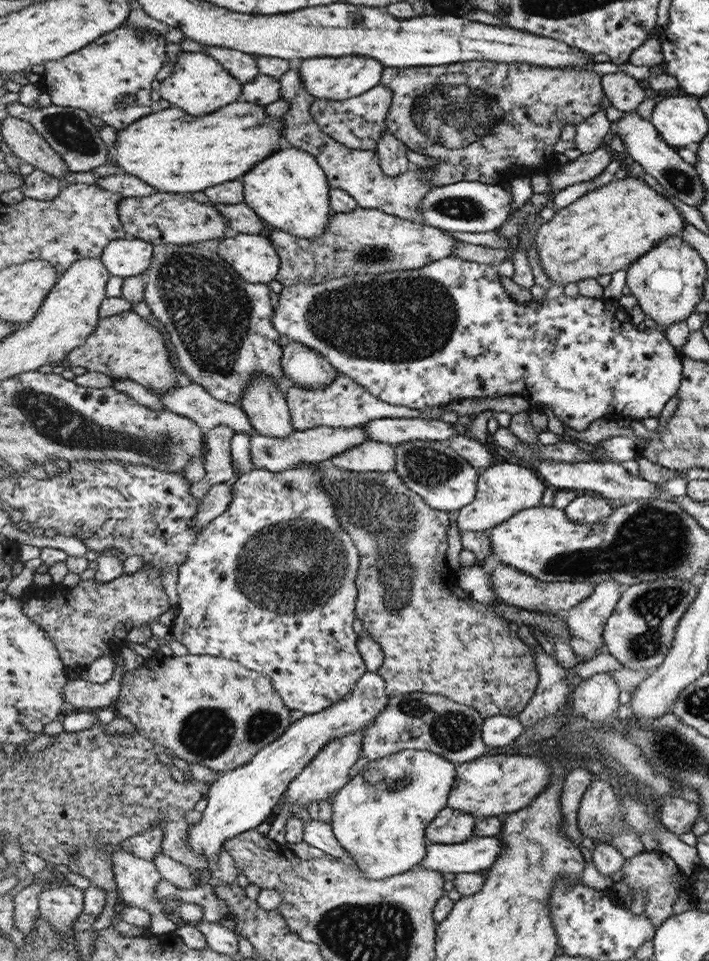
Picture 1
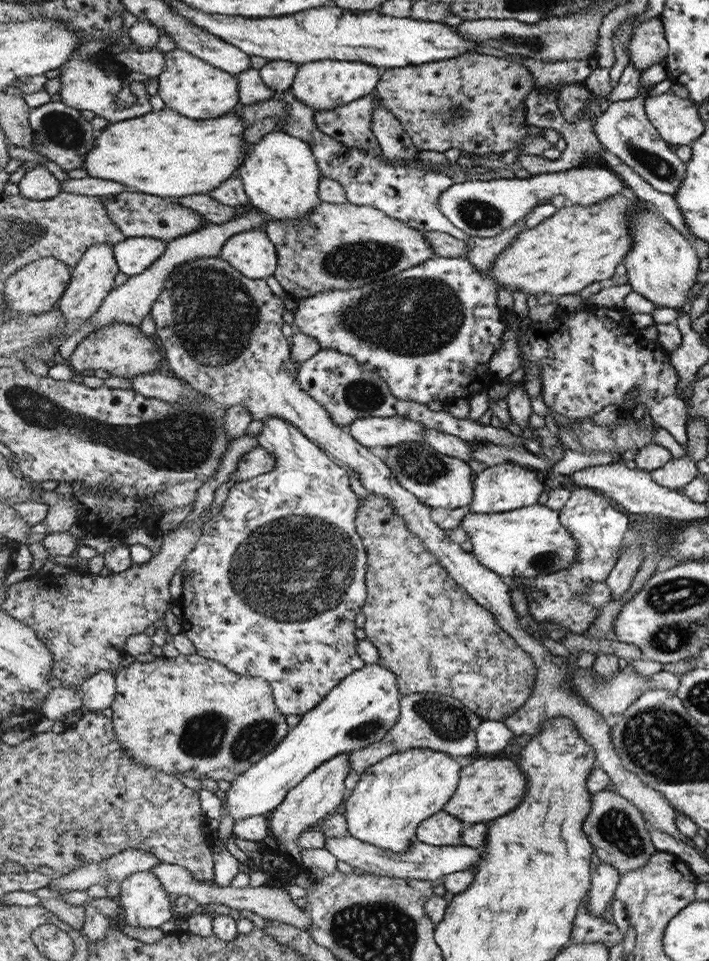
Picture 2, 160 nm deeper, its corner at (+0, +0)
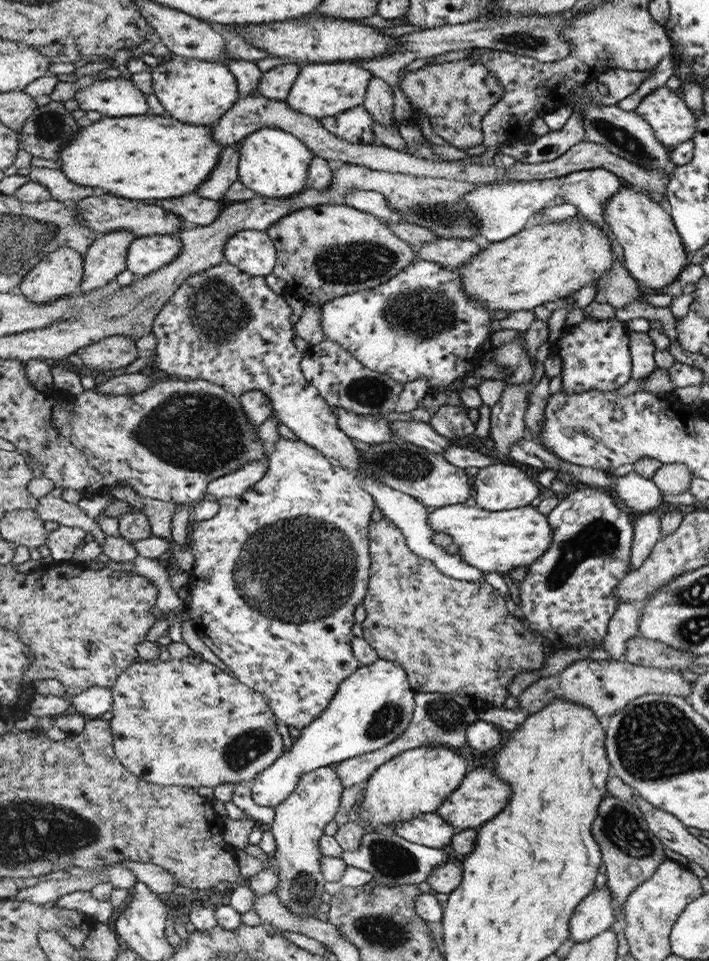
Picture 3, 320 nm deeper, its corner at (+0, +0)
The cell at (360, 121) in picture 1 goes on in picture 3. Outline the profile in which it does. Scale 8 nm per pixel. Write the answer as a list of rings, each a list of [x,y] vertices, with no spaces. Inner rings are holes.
[[[360,105],[337,116],[322,117],[320,122],[330,134],[350,144],[374,145],[373,120],[374,116]]]

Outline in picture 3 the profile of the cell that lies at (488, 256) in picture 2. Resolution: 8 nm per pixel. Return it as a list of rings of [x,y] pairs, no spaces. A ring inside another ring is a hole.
[[[440,238],[422,244],[418,250],[418,258],[457,268],[479,253],[484,245],[486,242],[474,238]]]

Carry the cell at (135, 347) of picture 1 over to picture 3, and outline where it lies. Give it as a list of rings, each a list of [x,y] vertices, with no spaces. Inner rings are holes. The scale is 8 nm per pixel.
[[[117,334],[87,346],[77,354],[87,366],[106,371],[126,368],[140,358],[135,338],[124,334]]]

